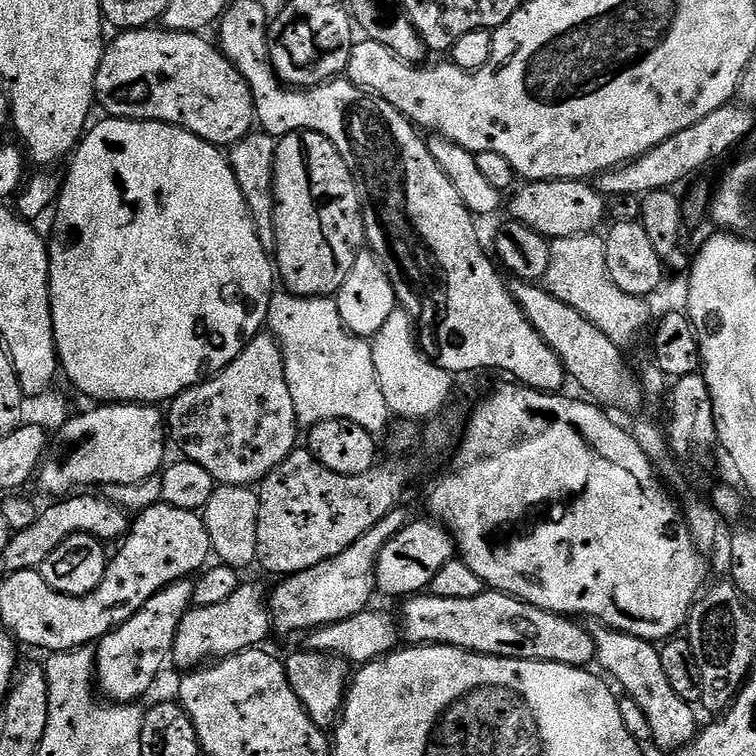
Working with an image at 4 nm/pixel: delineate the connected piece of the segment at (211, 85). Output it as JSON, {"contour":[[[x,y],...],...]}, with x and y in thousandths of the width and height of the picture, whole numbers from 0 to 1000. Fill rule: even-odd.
{"contour":[[[205,36],[159,42],[155,49],[149,58],[147,54],[139,62],[127,99],[127,138],[138,142],[144,155],[156,159],[208,159],[216,164],[228,164],[231,169],[243,169],[251,177],[267,183],[274,190],[287,193],[313,190],[335,173],[339,142],[331,114],[284,57],[274,58],[269,46],[257,42],[224,42]]]}

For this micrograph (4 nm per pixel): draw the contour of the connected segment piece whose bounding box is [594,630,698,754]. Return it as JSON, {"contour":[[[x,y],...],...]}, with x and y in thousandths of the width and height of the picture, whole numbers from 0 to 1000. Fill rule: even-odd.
{"contour":[[[794,833],[787,837],[787,877],[795,878],[817,903],[825,909],[824,919],[829,925],[844,929],[849,944],[854,944],[854,955],[860,955],[861,983],[869,984],[884,997],[893,996],[896,989],[905,989],[921,976],[922,938],[909,931],[886,909],[880,889],[876,888],[873,857],[866,851],[847,847],[843,841],[831,841],[827,836]]]}

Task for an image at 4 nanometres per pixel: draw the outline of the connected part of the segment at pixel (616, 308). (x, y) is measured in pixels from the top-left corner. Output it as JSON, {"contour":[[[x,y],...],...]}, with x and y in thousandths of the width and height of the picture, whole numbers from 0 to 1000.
{"contour":[[[772,308],[729,319],[728,351],[718,369],[730,393],[765,410],[774,423],[796,437],[807,452],[823,463],[831,462],[854,429],[861,427],[857,399],[851,393],[827,389],[806,368],[800,354],[800,323],[795,311]]]}

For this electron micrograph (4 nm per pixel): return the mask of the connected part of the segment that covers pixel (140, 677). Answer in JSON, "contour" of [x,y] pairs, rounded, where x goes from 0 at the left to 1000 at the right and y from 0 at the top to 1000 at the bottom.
{"contour":[[[246,766],[216,778],[204,786],[204,791],[198,791],[198,796],[193,796],[193,802],[188,802],[183,812],[177,812],[177,817],[161,823],[161,828],[156,828],[143,841],[136,841],[126,853],[130,910],[144,927],[180,931],[200,913],[217,877],[224,877],[230,844],[243,811],[255,803],[254,774],[255,769]]]}

